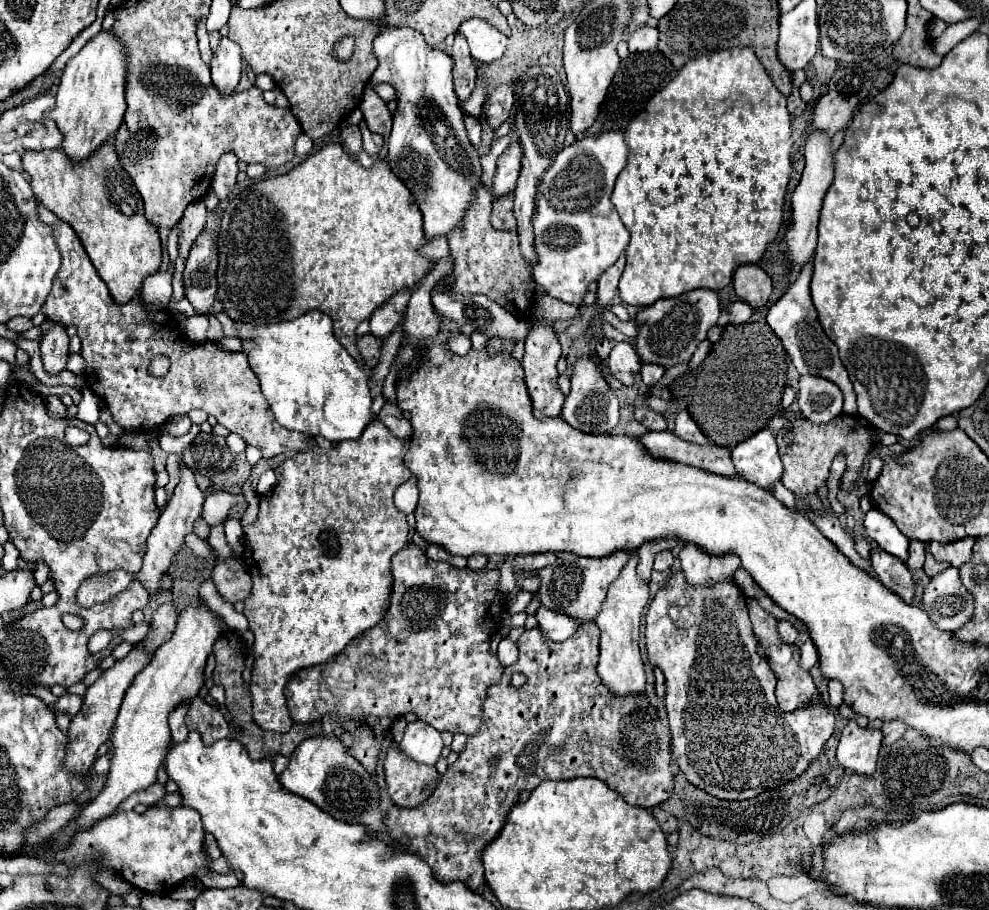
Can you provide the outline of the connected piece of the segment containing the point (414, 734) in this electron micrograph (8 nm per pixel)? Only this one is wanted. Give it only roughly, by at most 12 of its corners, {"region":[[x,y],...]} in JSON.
{"region":[[427,722],[407,724],[399,746],[411,760],[433,766],[443,738]]}

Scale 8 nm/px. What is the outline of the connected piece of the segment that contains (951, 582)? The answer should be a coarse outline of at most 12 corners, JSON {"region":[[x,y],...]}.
{"region":[[949,566],[923,590],[923,610],[955,632],[973,616],[973,596]]}

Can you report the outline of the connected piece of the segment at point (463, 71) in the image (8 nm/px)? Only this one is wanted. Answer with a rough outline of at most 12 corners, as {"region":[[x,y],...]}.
{"region":[[463,36],[451,50],[457,98],[465,100],[475,88],[477,66]]}

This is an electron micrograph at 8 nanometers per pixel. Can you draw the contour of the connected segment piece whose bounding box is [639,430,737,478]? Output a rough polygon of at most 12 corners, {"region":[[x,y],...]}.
{"region":[[647,432],[645,450],[661,460],[737,476],[729,450],[689,444],[673,432]]}

